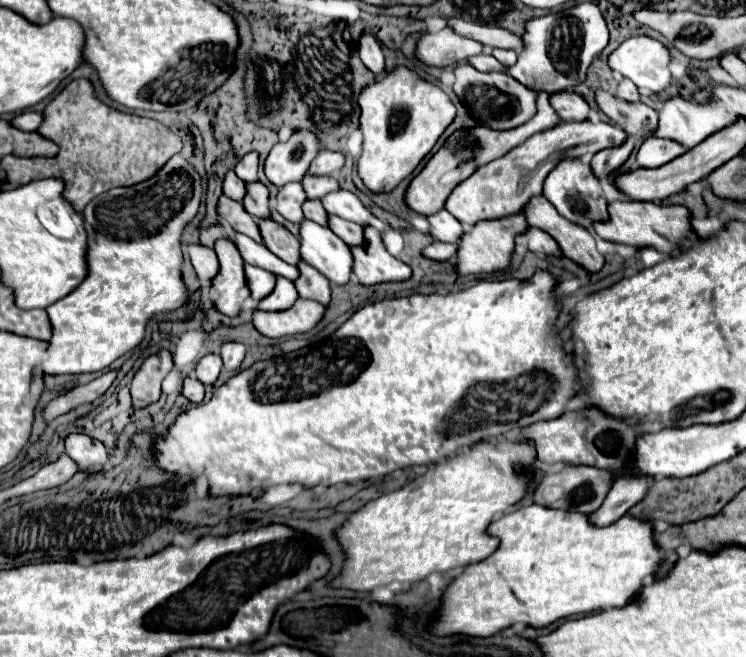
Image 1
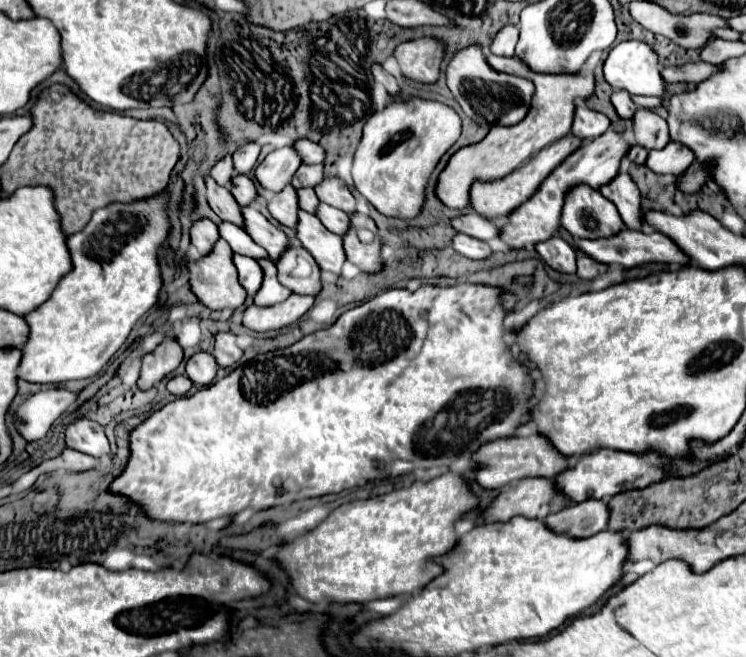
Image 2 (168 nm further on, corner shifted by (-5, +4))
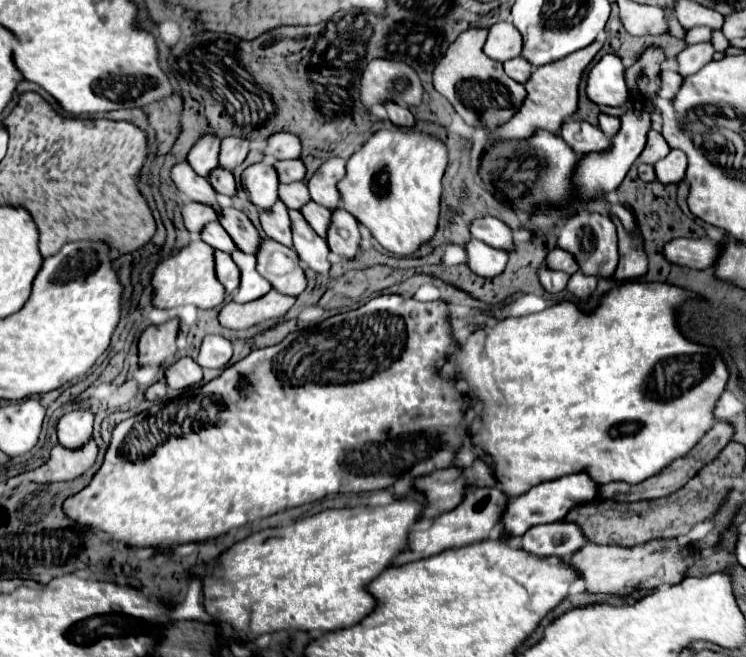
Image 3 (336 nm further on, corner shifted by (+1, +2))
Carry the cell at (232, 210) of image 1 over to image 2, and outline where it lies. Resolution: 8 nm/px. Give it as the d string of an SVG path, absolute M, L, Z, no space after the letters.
M206 176L204 178L206 182L206 196L208 196L208 206L216 212L216 216L220 220L226 220L226 222L232 222L236 226L242 226L244 224L244 218L242 218L242 212L240 212L240 206L238 202L234 200L234 196L230 194L228 188L222 188L214 182L214 178Z

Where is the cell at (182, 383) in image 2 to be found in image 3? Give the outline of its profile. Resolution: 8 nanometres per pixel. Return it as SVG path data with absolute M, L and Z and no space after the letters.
M158 382L158 384L154 384L154 386L150 386L150 388L146 390L146 398L148 398L148 400L160 400L160 398L164 398L166 394L168 394L166 382Z

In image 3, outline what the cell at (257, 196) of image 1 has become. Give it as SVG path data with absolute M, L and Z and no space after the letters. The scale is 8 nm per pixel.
M216 168L212 174L210 174L210 184L212 188L218 192L218 194L226 194L226 196L234 196L236 194L236 180L232 176L230 170L224 170L224 168Z

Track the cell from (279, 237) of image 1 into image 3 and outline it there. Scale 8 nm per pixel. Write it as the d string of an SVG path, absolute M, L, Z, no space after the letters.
M224 208L224 218L220 218L220 224L242 252L256 254L256 250L260 250L260 232L244 212L236 208Z

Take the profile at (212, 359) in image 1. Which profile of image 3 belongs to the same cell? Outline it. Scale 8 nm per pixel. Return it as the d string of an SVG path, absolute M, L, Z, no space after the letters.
M180 358L176 364L172 364L166 370L166 380L168 380L168 388L172 390L182 390L194 384L200 384L202 366L192 358Z

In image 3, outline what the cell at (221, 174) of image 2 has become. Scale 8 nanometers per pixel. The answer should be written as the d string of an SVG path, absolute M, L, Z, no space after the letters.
M204 136L196 142L192 152L188 154L188 164L194 168L196 174L208 178L210 172L218 168L218 152L220 140L216 140L214 136Z

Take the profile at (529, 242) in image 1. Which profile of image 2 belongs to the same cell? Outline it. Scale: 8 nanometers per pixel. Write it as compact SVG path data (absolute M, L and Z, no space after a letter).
M552 236L546 242L540 242L536 246L540 258L556 272L562 274L574 274L576 272L576 250L566 244L562 238Z

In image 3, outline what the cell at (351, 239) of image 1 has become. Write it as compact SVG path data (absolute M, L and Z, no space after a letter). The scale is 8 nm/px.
M308 202L306 206L302 206L300 210L304 214L304 218L310 222L310 226L314 228L314 232L320 236L320 238L326 238L326 232L328 232L328 226L330 226L330 220L332 220L332 212L316 202Z

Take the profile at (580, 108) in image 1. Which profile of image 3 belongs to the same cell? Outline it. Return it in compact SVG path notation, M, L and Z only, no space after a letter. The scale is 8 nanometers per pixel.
M572 118L562 124L560 136L580 156L598 152L598 150L604 150L610 146L610 138L604 132L600 132L598 126L594 126L590 122L576 122Z

